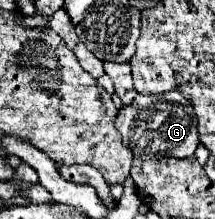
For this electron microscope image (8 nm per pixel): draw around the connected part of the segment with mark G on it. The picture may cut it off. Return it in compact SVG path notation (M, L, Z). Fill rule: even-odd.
M175 89L165 95L137 95L133 103L123 105L117 111L115 129L121 133L123 145L139 159L185 159L193 157L199 145L197 115L193 105Z

